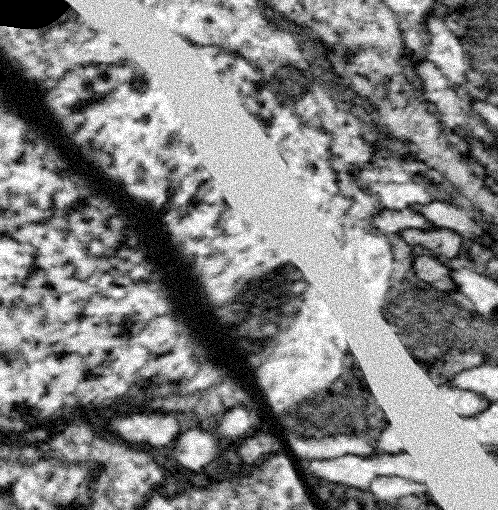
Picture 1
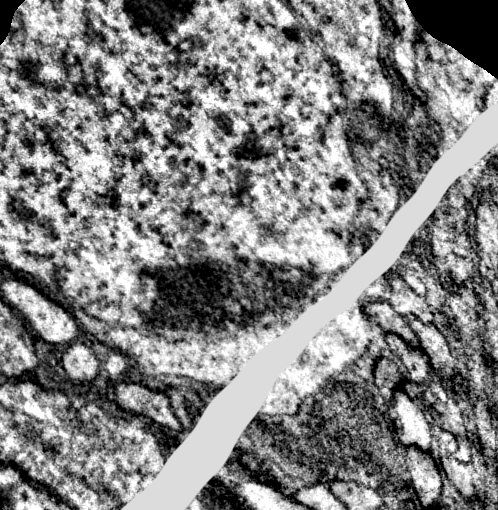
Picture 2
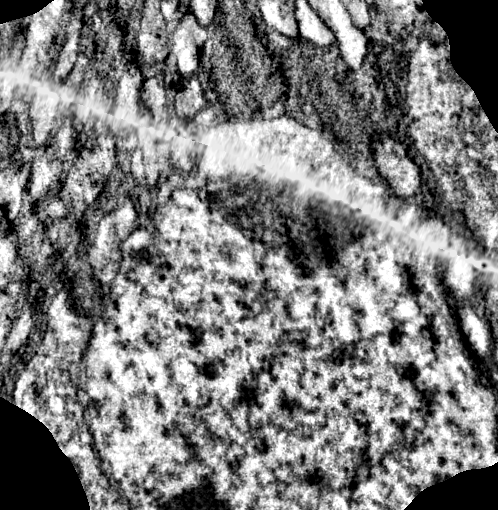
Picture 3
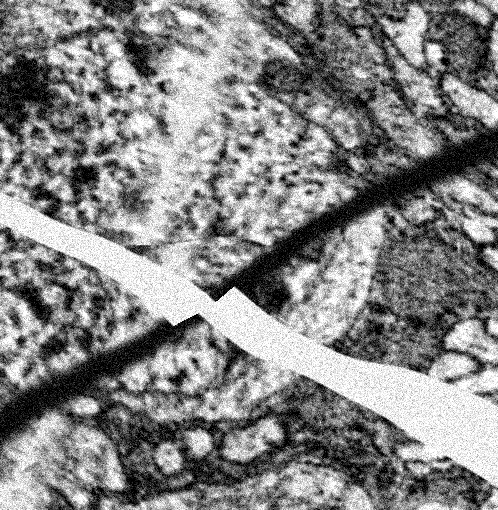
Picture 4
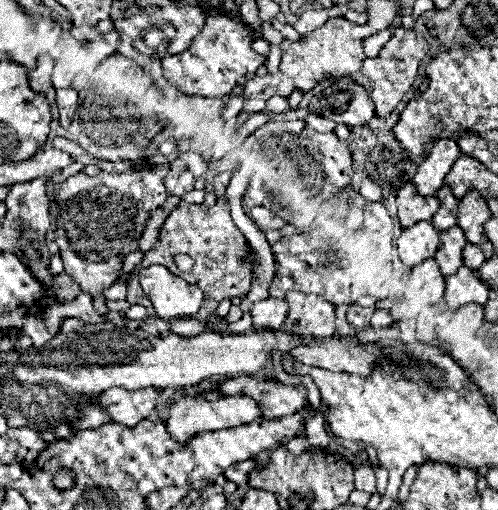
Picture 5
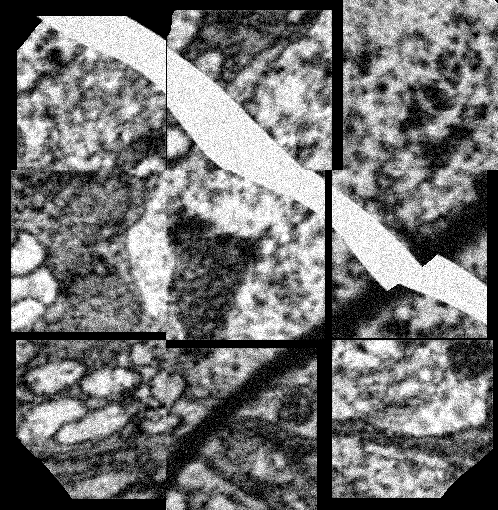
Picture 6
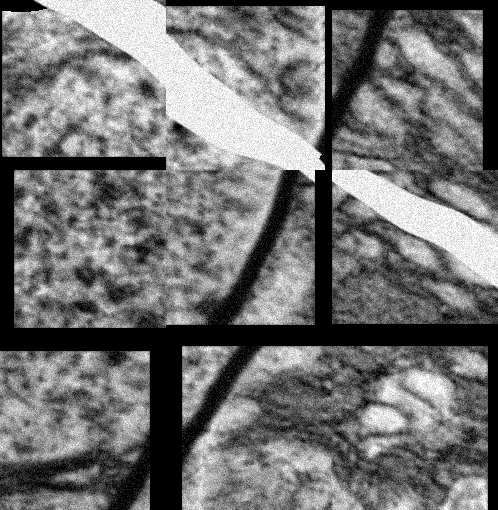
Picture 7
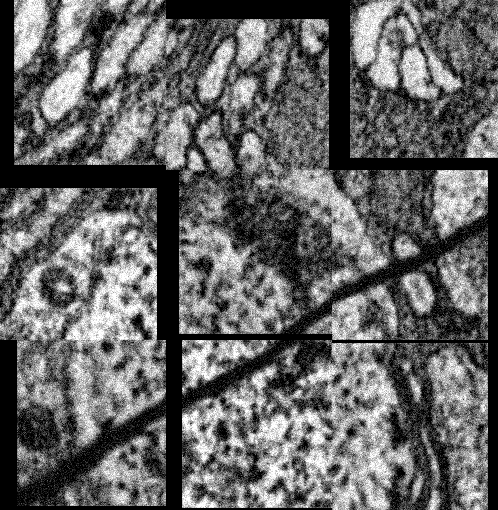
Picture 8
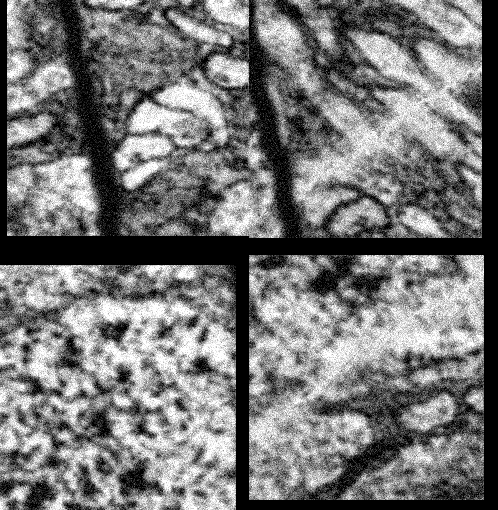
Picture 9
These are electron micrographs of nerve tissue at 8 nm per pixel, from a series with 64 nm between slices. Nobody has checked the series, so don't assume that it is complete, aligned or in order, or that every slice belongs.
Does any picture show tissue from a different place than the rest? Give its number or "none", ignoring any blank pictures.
5

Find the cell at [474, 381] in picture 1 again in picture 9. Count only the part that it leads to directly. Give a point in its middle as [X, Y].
[188, 131]

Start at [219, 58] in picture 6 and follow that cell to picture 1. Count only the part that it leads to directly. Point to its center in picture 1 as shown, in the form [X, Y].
[196, 451]

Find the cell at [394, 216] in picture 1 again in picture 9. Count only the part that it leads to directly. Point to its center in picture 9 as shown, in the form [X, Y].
[317, 207]

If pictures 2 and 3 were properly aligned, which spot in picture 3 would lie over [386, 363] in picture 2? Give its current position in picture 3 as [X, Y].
[179, 102]

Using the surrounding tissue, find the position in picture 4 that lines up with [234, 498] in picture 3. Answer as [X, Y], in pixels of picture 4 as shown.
[32, 142]

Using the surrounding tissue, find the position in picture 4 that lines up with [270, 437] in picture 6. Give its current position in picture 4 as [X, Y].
[325, 70]

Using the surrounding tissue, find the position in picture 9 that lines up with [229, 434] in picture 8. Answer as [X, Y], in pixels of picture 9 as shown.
[52, 469]

